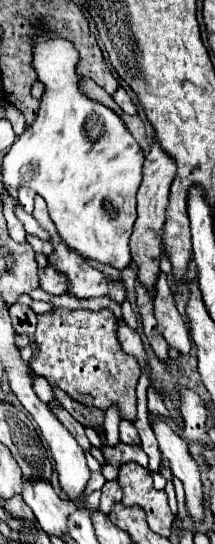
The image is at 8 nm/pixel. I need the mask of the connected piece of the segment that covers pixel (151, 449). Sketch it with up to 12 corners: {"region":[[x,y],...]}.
{"region":[[148,372],[138,380],[136,430],[142,450],[150,458],[150,470],[160,468],[160,450],[146,410]]}

